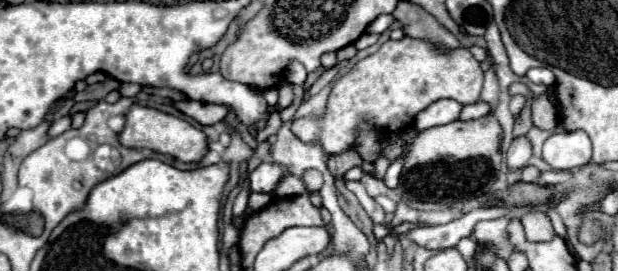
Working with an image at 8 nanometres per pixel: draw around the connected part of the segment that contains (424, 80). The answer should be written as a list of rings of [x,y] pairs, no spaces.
[[[405,35],[399,41],[391,41],[391,39],[385,41],[377,53],[357,61],[349,73],[339,77],[335,81],[333,89],[331,89],[327,111],[325,111],[323,117],[319,117],[319,119],[311,119],[311,117],[295,119],[295,121],[291,121],[291,129],[295,131],[295,135],[299,135],[299,139],[319,141],[327,153],[337,155],[337,153],[343,153],[349,147],[353,147],[353,141],[355,141],[353,127],[357,127],[363,121],[369,121],[377,129],[385,129],[385,131],[391,131],[391,133],[401,133],[403,129],[407,129],[413,123],[415,115],[421,109],[429,107],[431,103],[435,103],[439,99],[453,97],[461,105],[477,103],[479,93],[481,93],[481,85],[483,85],[481,63],[467,49],[459,47],[459,49],[443,51],[439,45],[433,45],[425,39],[415,39],[415,37]]]

